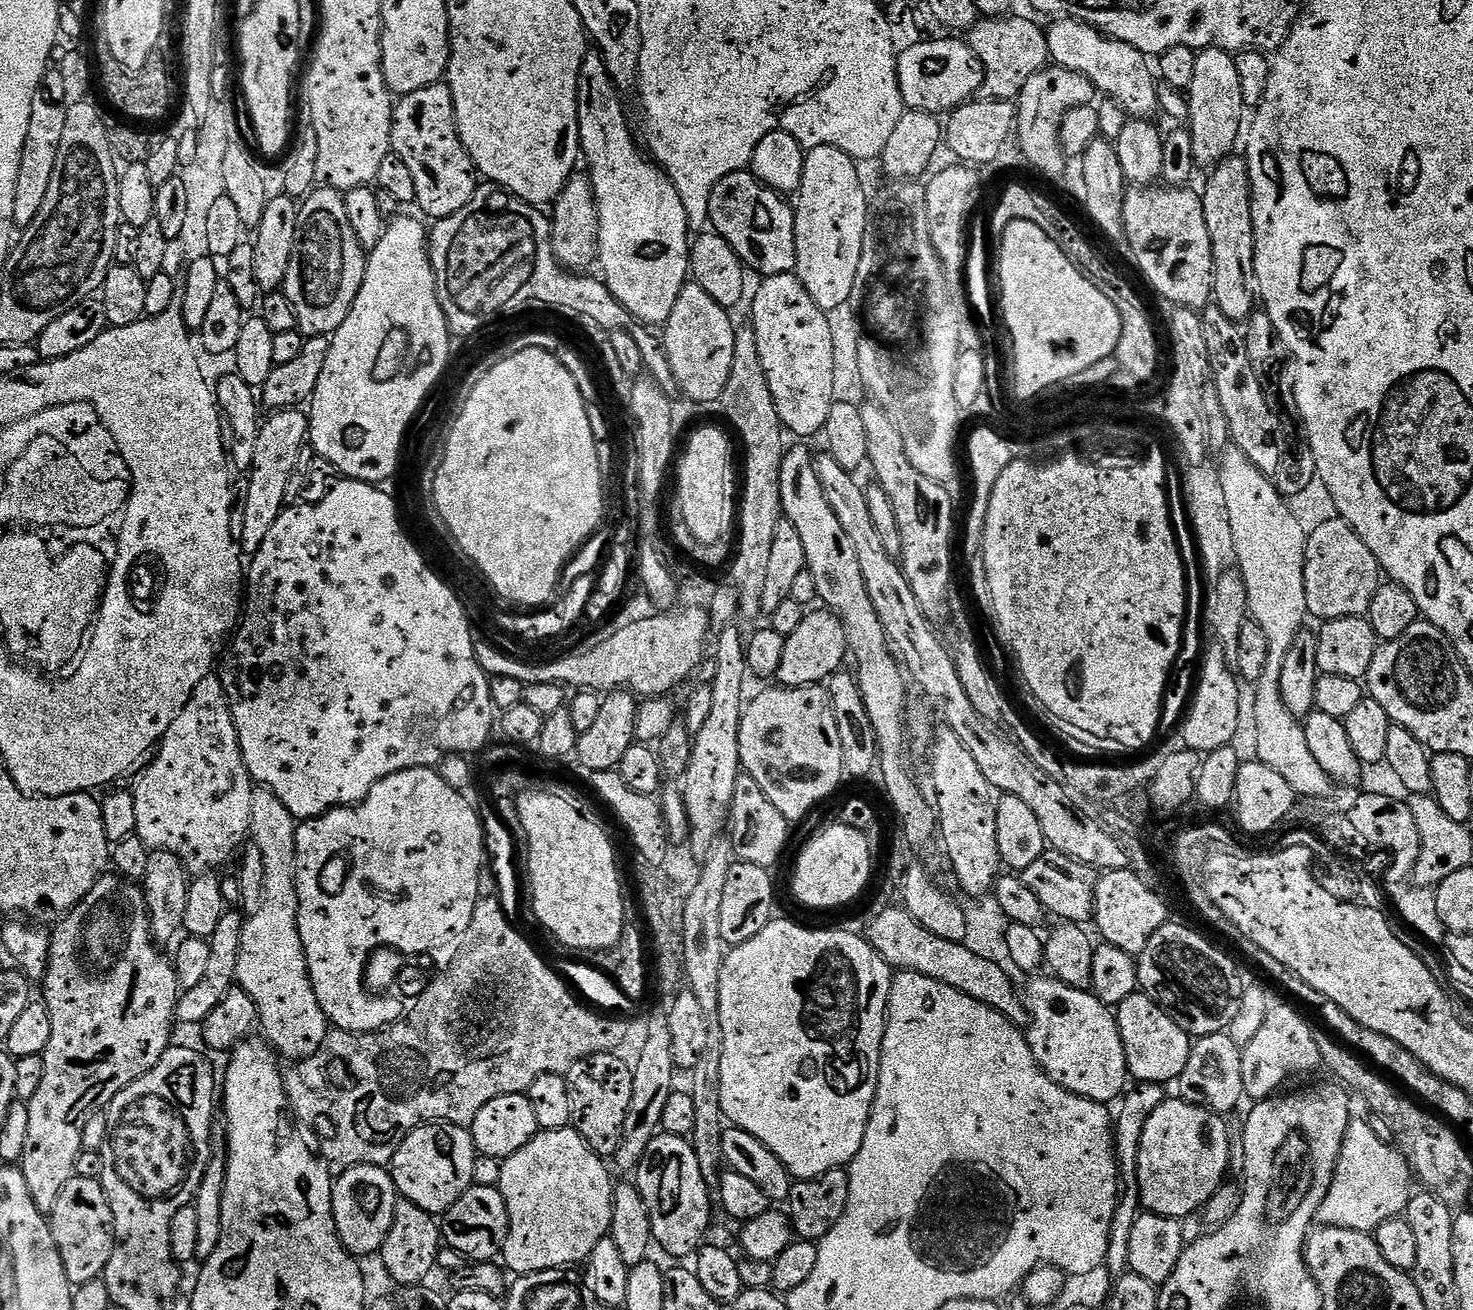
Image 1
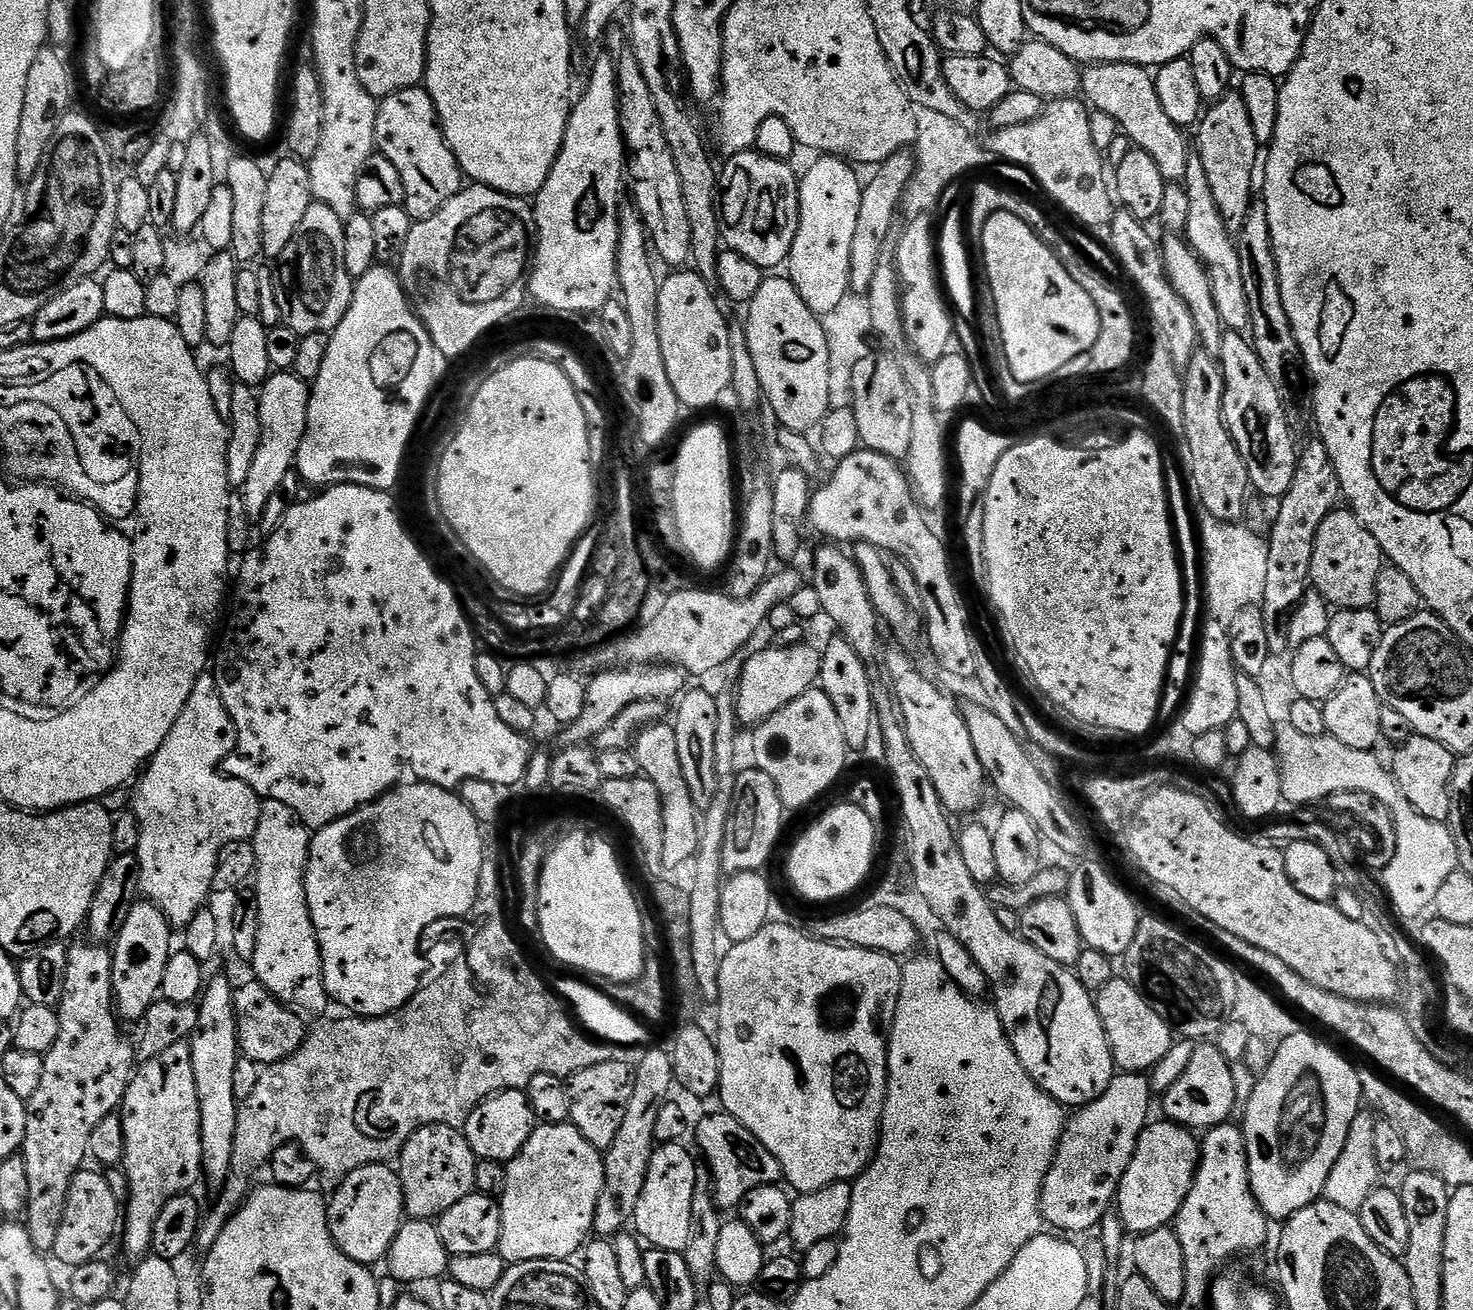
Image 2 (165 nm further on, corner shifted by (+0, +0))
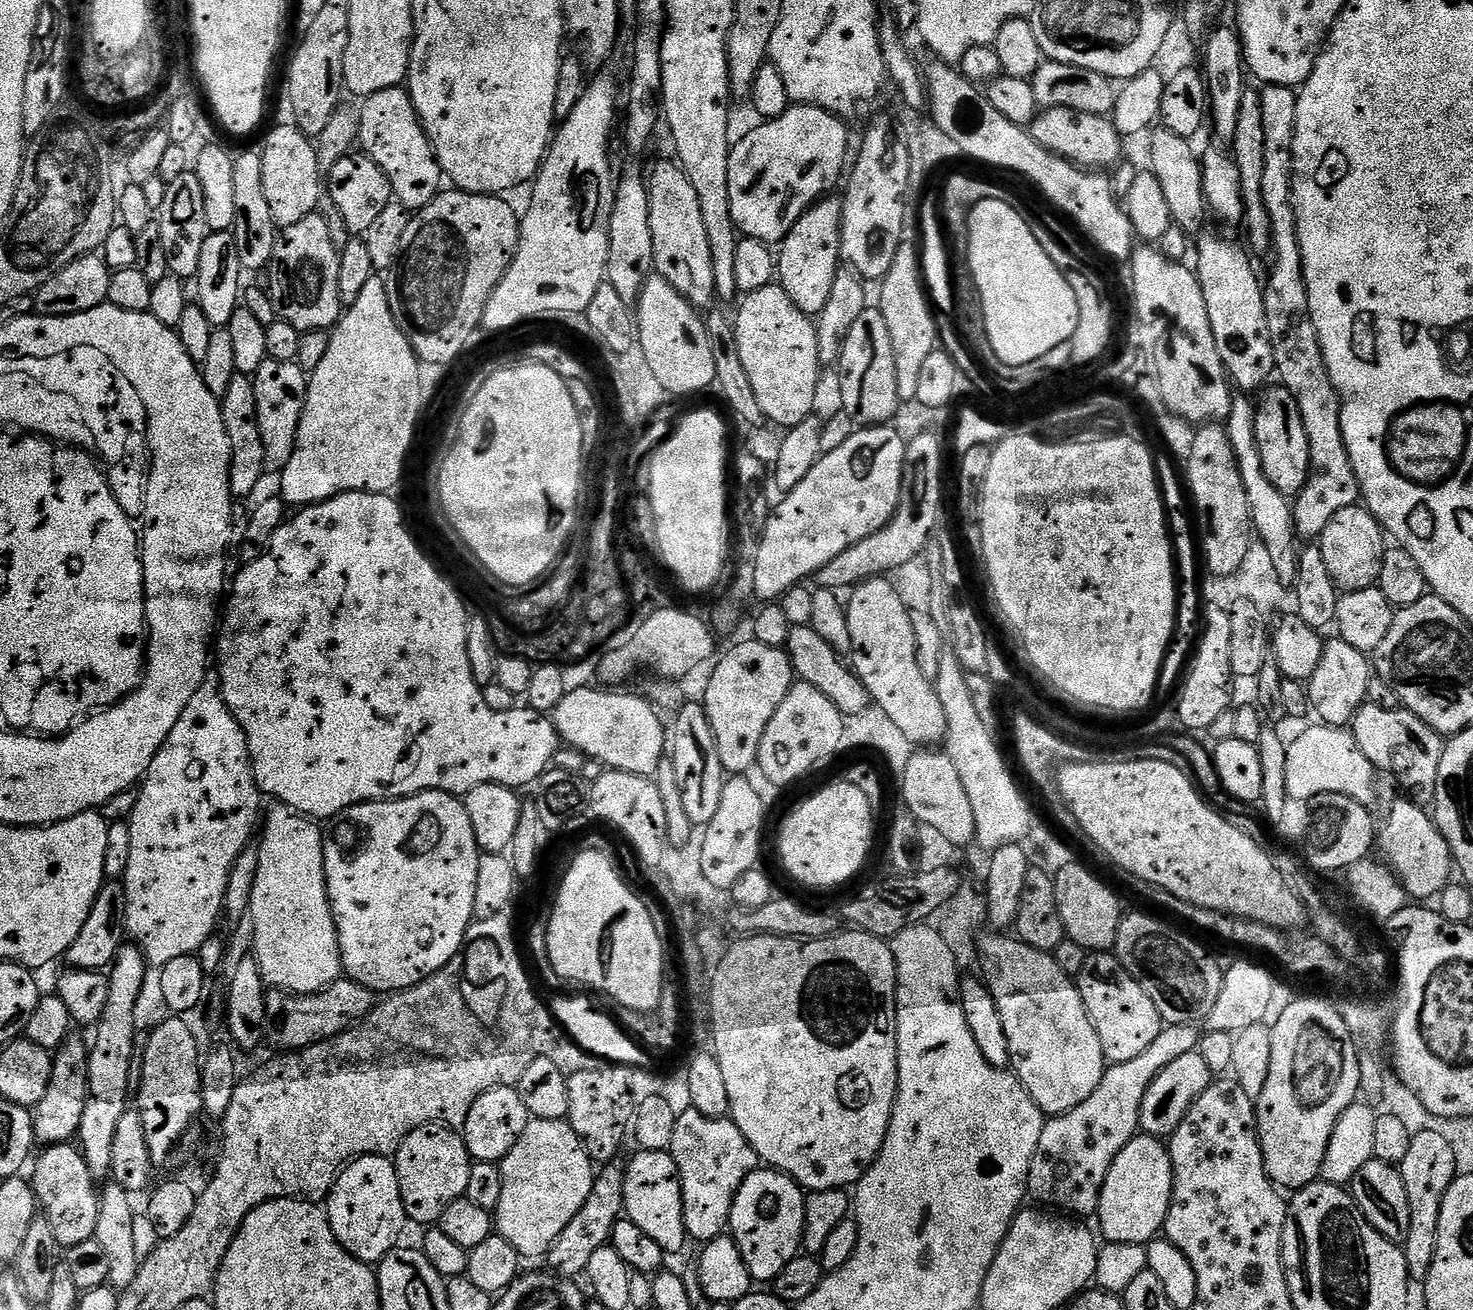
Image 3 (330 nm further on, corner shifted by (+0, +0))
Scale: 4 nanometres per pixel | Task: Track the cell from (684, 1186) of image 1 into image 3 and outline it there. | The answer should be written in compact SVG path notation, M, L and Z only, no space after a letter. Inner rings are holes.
M671 1151L635 1153L629 1164L624 1168L624 1216L639 1226L643 1232L658 1246L662 1246L665 1254L680 1252L690 1237L684 1225L682 1214L682 1190L680 1175Z

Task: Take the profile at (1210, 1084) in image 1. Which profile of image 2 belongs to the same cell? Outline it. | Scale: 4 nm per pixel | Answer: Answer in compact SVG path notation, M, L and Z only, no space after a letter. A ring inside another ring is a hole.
M1214 1042L1197 1043L1194 1058L1190 1058L1182 1078L1162 1094L1164 1112L1168 1115L1165 1117L1189 1130L1207 1130L1225 1123L1236 1104L1236 1076L1232 1068L1233 1061L1228 1060Z

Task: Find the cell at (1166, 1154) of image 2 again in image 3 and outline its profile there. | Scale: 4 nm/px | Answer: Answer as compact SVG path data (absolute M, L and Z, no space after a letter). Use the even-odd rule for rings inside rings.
M1138 1134L1114 1157L1114 1166L1106 1174L1106 1182L1100 1191L1099 1235L1107 1243L1130 1242L1147 1245L1163 1233L1164 1223L1172 1205L1172 1159L1167 1143L1155 1136Z

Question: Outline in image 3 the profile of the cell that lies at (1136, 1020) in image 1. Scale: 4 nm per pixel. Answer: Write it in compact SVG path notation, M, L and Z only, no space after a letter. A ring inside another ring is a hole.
M1108 952L1088 955L1086 966L1082 966L1082 974L1078 977L1078 987L1108 1064L1138 1058L1138 1054L1158 1038L1162 1021L1154 1002L1150 1002L1150 994L1138 986L1136 979L1120 965L1115 955Z

